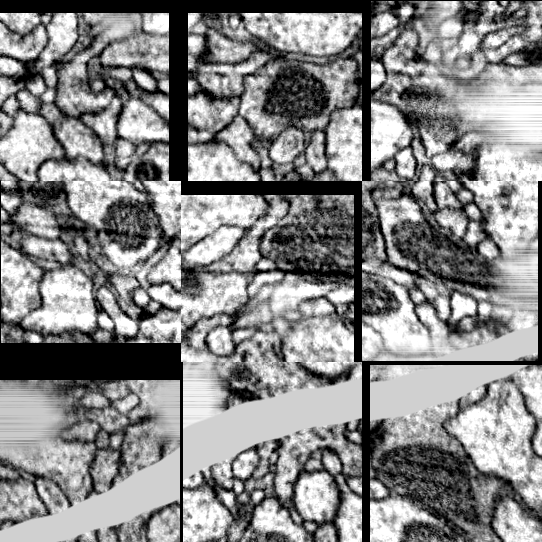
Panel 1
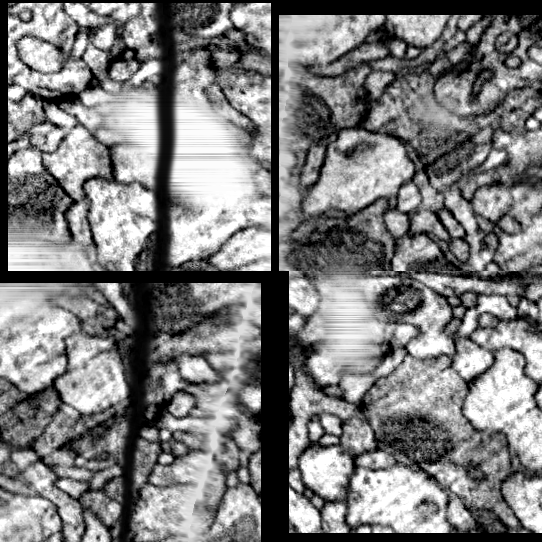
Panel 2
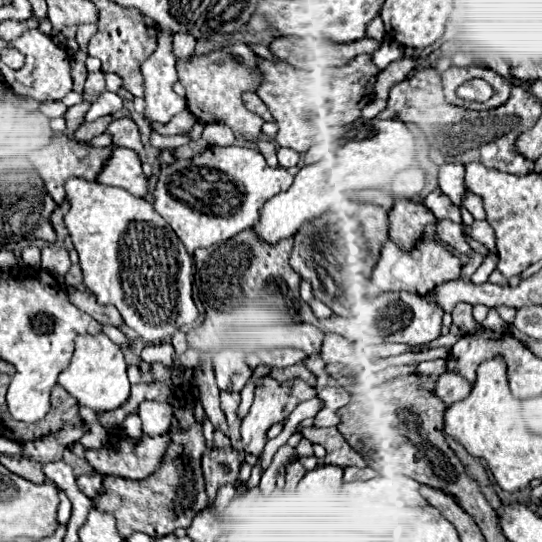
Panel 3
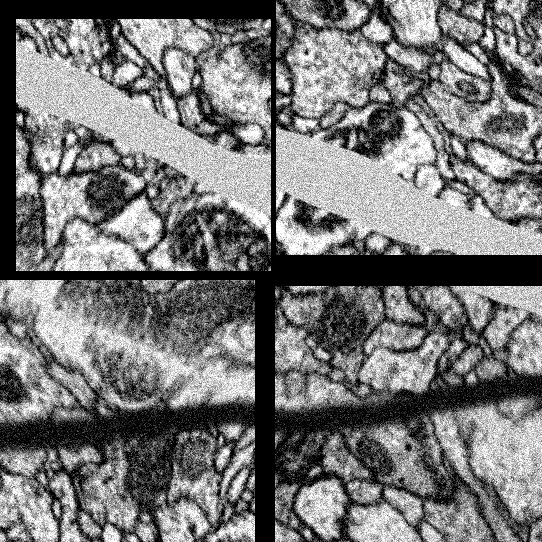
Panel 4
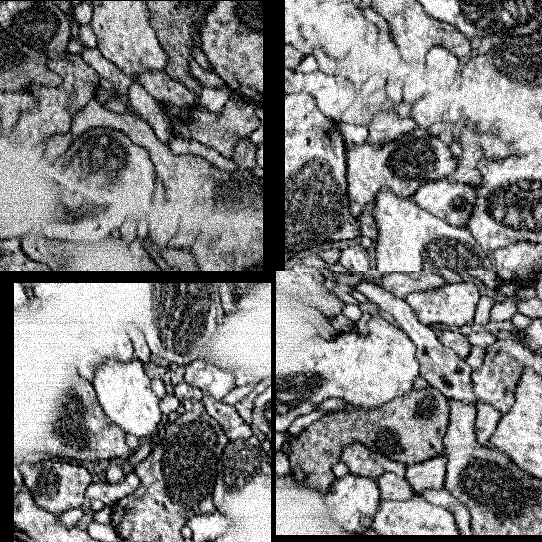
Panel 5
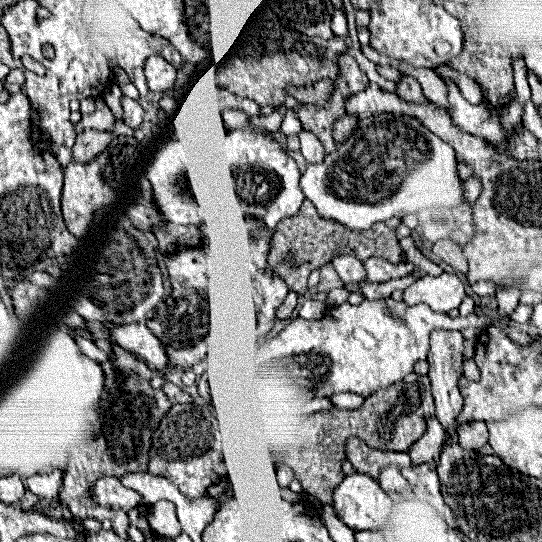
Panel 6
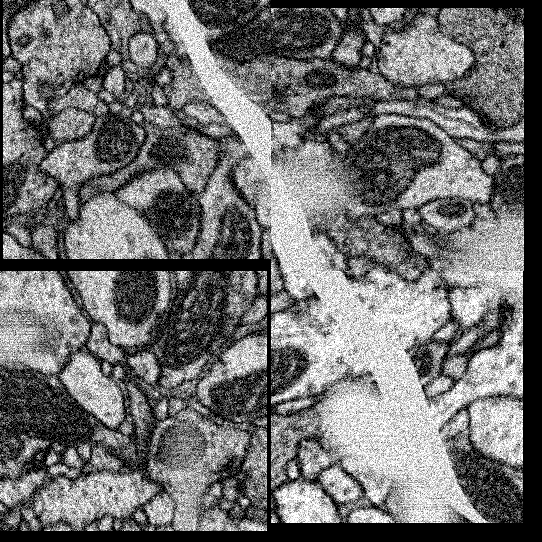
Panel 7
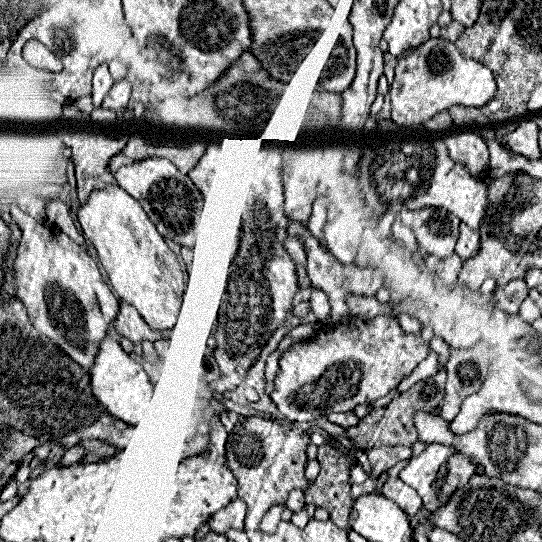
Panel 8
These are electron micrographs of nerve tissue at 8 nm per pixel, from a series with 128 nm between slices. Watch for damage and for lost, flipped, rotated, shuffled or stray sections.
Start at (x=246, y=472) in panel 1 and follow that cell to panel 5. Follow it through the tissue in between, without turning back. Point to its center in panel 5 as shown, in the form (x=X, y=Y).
(x=375, y=369)

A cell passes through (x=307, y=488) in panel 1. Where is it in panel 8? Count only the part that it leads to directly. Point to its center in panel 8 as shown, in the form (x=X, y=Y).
(x=379, y=520)

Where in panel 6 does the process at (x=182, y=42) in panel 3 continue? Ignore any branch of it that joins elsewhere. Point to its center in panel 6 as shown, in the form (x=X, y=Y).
(x=132, y=44)

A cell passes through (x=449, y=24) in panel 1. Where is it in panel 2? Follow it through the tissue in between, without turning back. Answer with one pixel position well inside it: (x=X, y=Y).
(x=439, y=68)

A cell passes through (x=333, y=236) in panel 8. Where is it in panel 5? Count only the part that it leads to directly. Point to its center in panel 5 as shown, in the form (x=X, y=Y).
(x=444, y=369)

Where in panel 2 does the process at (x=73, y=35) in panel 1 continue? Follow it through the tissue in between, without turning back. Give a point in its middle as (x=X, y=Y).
(x=104, y=39)

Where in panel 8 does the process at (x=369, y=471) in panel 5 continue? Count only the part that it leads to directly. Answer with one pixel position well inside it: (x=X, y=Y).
(x=381, y=459)

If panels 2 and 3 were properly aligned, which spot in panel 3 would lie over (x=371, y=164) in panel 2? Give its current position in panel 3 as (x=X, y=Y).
(x=366, y=145)

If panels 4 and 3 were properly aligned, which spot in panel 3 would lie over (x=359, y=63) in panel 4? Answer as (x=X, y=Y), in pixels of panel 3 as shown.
(x=354, y=85)

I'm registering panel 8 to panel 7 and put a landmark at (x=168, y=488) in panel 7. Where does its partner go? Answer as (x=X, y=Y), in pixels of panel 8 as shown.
(x=239, y=487)

